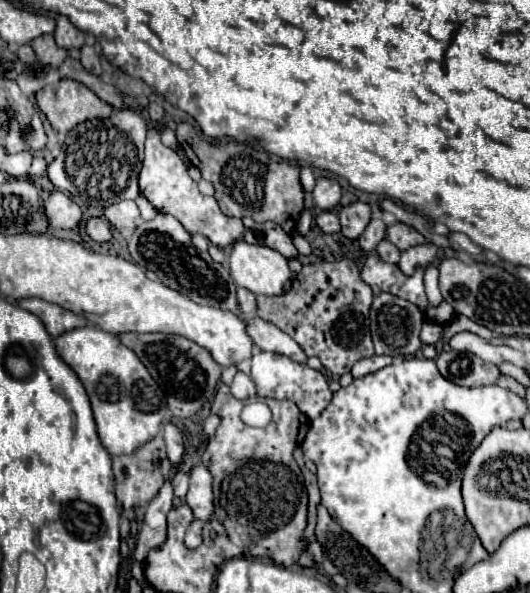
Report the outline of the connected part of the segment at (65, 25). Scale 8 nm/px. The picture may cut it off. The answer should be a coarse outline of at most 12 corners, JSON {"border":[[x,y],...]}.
{"border":[[58,16],[56,44],[64,50],[82,48],[80,32],[66,16]]}

